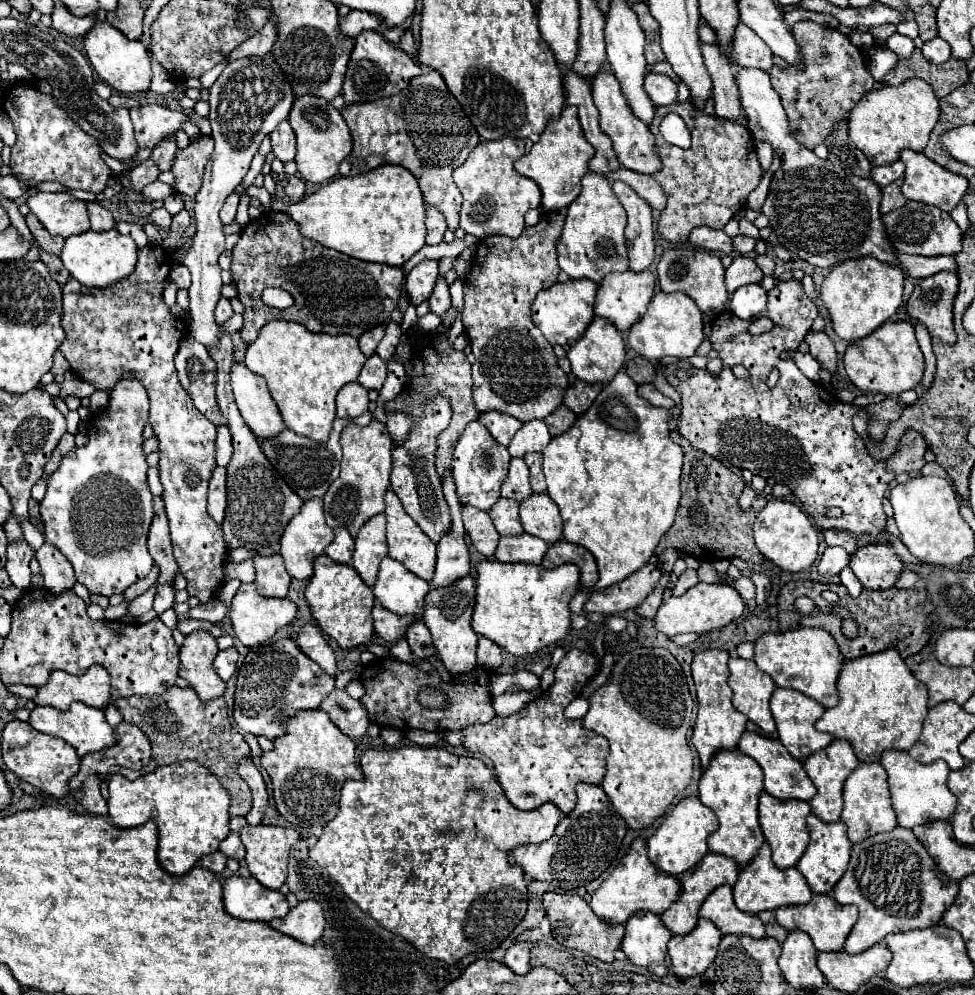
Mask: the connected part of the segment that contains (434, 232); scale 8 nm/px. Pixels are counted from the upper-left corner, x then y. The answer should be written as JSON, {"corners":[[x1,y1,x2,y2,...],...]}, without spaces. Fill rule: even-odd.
{"corners":[[431,205,427,207,427,217,425,217,425,225,427,225,427,245,439,245,443,241,443,233,447,229,445,217,441,211,433,209]]}

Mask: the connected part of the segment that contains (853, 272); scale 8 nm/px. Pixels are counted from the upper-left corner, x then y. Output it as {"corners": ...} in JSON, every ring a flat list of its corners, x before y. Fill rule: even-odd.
{"corners":[[875,257,849,259,841,265,835,265,825,277,819,297,825,303,835,333,845,341,859,341,873,333,879,325,889,321,901,305,905,273,889,263,883,263]]}

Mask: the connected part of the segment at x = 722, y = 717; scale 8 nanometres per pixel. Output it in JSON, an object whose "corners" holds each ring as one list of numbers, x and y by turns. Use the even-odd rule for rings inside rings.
{"corners":[[709,649,709,651,695,655,693,665,691,665,693,681,695,681,695,689,697,689,697,701,699,701,699,713,697,713,697,721,695,721,695,727,693,727,691,741,693,741,693,745,699,753,703,769,709,767,709,761,715,753,735,751,737,741,739,741,739,737,741,737,741,733,745,731,745,725,747,725,747,717,731,705,733,693,727,685,727,677,729,677,727,659,729,659,727,651]]}

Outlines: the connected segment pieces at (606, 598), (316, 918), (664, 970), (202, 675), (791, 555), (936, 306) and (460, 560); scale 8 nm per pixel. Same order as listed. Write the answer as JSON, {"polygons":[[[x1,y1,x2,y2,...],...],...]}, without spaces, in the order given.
{"polygons":[[[647,563,621,583,615,583,601,591,593,591,583,609,585,613,601,615,615,615,627,609,635,609,653,591,659,579,661,579,659,567]],[[309,899,309,901,301,901,297,907,293,907,287,913,287,917,275,919,269,925,305,945,313,945,323,935,325,917,323,917,321,905,317,901]],[[639,911,625,925,621,951,633,965,645,967,657,977,665,977,671,971,671,961,667,955,669,939,671,931,655,913]],[[209,631,189,633,179,649,179,677,187,679,203,701,221,697,225,693,225,683,213,669,217,653,217,641]],[[773,499,757,513,757,519,753,523,753,539,761,555,769,561,773,561,783,571,805,571,809,569,815,559,819,557,819,543,817,543,817,529,811,525,809,517,789,501]],[[941,271,931,277,919,279,909,299,909,313,919,319,931,335,945,343,955,343,957,335,953,329,953,303,959,291,957,273]],[[447,471,443,479,443,493,445,499,451,507,451,517,453,517,453,527,451,533,447,533,439,543,437,543,437,569,431,579,431,587,447,587,451,581,457,581,459,577,469,575,469,549,465,543,465,529,461,521,461,503,455,495,455,483,453,475]]]}

